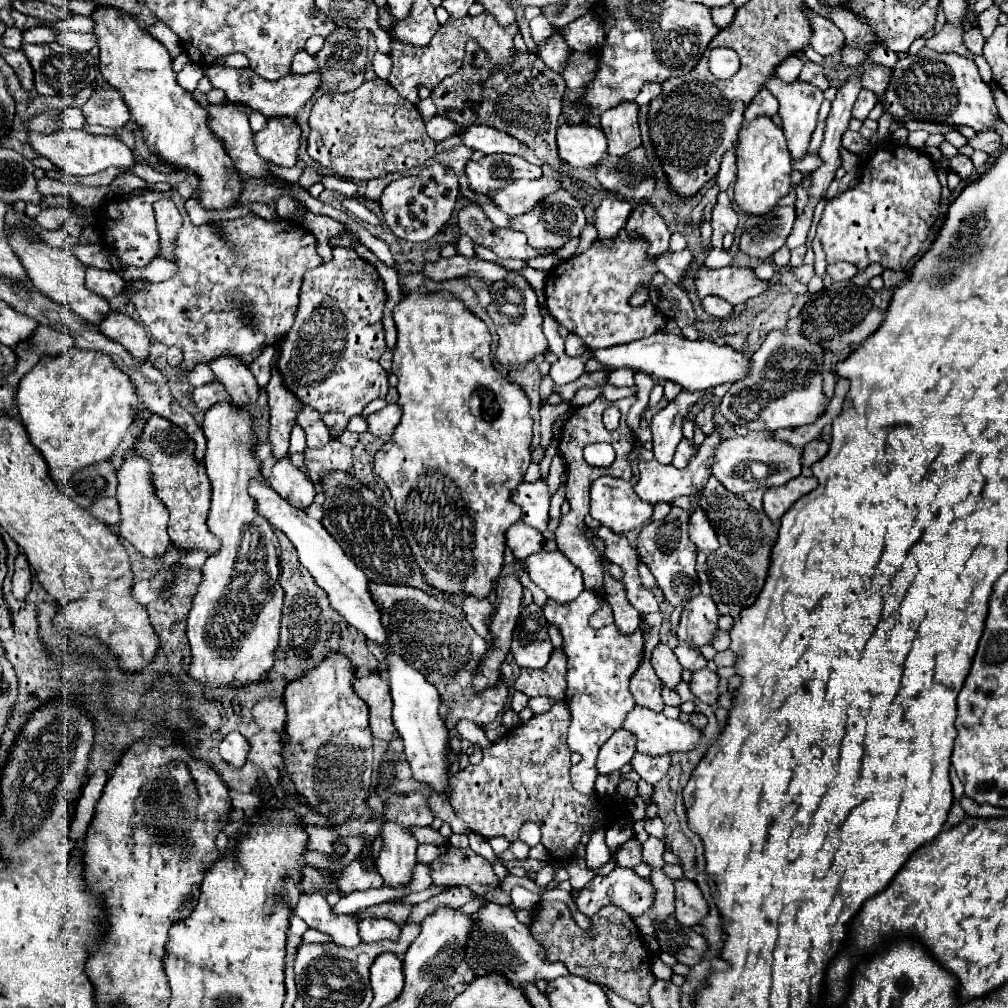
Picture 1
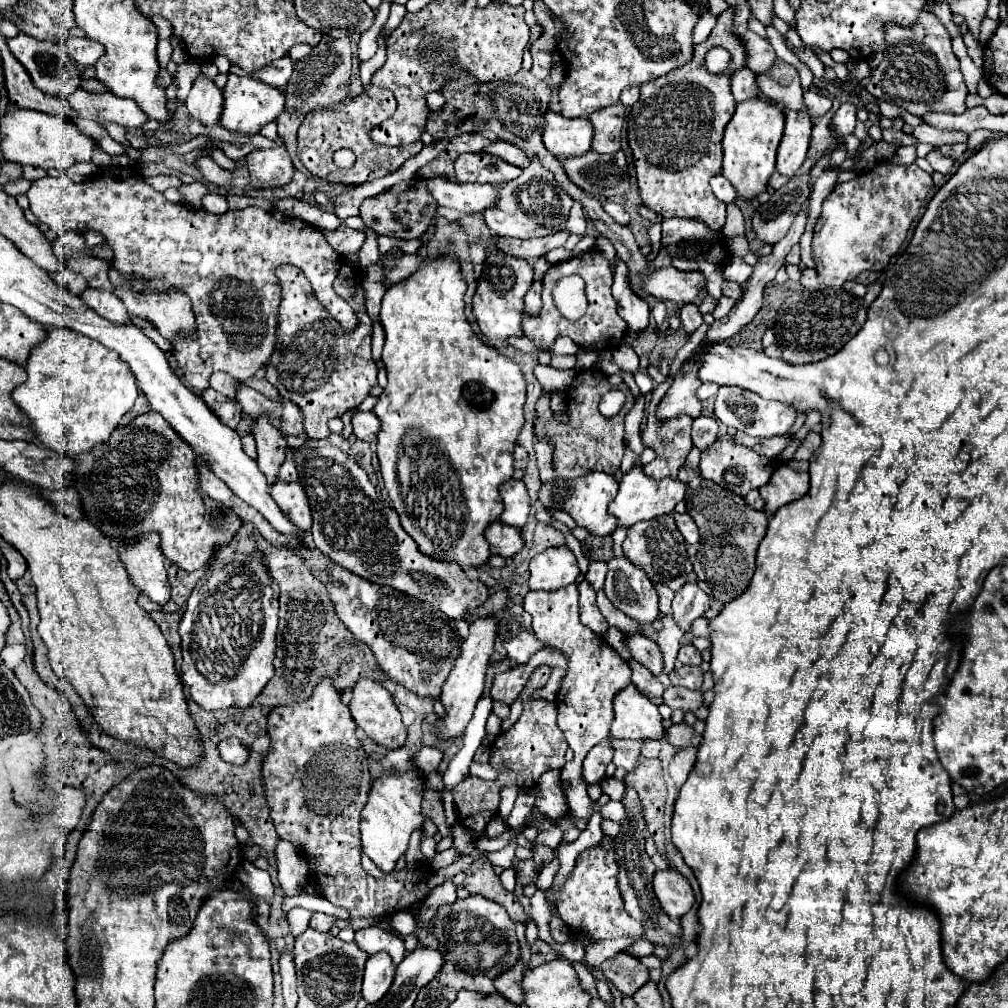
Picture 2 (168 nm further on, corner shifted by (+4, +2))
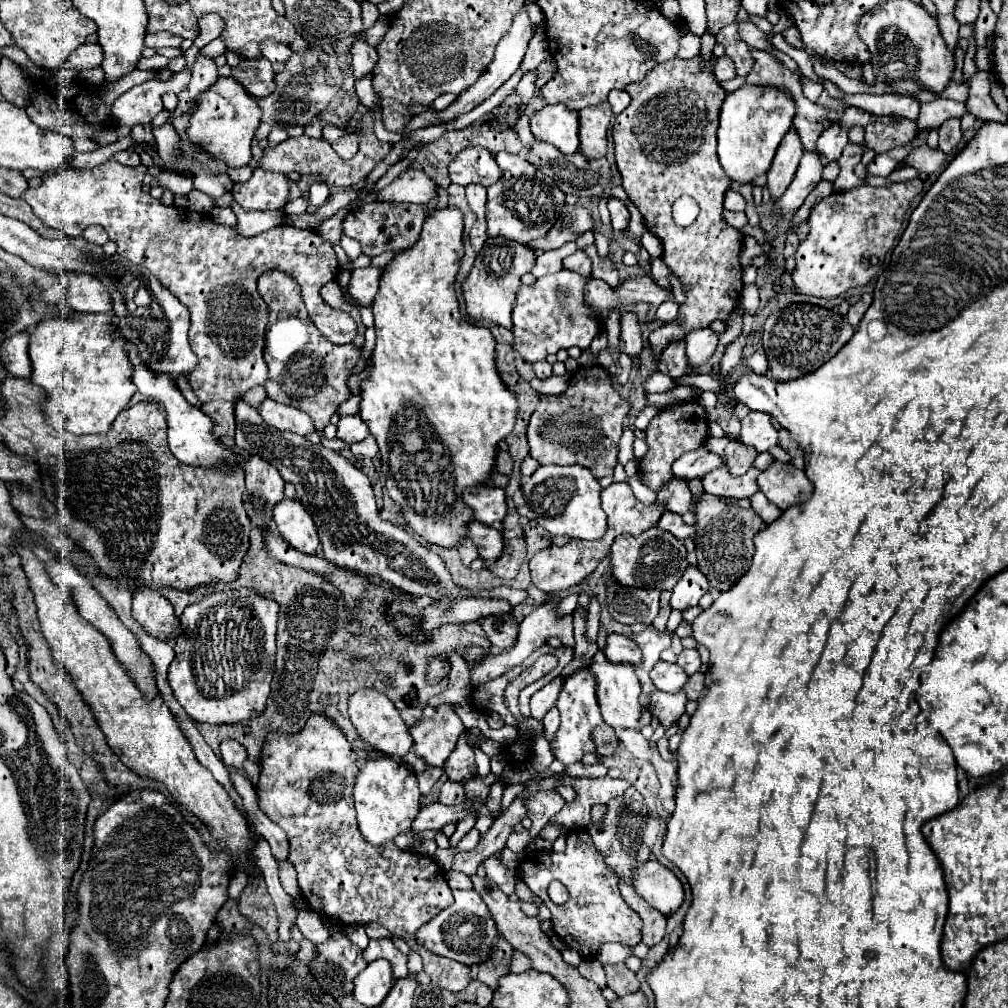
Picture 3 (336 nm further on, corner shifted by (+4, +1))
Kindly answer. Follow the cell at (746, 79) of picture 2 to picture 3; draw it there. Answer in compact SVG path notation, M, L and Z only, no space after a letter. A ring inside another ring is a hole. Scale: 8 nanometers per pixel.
M727 55L715 57L713 75L715 75L717 81L725 81L725 79L733 79L735 77L735 65L731 63L731 59Z

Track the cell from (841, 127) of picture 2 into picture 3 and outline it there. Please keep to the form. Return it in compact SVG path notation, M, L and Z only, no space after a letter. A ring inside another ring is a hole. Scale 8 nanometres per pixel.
M827 127L817 139L817 149L827 161L837 161L847 143L849 143L849 139L847 139L847 131L845 129Z

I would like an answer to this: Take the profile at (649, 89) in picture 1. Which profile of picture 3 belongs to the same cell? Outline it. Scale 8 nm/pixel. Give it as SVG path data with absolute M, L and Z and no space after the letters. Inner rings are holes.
M615 89L615 91L611 91L611 93L609 93L607 101L609 101L609 105L611 105L613 113L615 113L615 115L619 115L619 113L629 105L631 97L627 95L627 91L619 91L619 89Z

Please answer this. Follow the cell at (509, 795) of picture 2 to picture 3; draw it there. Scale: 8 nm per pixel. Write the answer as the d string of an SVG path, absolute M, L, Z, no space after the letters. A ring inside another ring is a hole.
M479 747L474 748L475 753L475 763L477 765L478 777L485 777L488 775L490 770L490 758L479 749Z

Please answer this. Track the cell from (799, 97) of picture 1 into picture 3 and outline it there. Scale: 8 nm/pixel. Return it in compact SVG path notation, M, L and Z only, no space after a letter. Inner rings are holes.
M791 127L791 131L783 137L783 141L775 153L775 159L767 171L767 189L769 189L773 201L777 201L789 187L789 183L797 171L797 163L799 163L801 155L803 155L801 139L799 139L797 131Z

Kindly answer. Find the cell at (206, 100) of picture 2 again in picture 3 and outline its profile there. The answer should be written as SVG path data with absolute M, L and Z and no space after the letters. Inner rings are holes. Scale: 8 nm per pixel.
M197 53L193 69L191 69L191 81L189 81L191 101L199 95L199 91L207 91L207 87L211 87L211 83L215 83L215 79L217 79L215 59Z

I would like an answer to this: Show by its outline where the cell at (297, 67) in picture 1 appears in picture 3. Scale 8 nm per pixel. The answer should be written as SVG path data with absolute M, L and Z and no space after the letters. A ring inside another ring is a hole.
M265 58L245 59L231 69L231 77L243 85L251 97L265 97L275 89L273 67Z

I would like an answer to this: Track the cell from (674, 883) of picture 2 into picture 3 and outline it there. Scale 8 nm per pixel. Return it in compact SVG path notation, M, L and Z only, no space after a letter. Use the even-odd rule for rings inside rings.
M655 859L635 867L629 881L633 889L663 915L671 915L683 903L681 881Z

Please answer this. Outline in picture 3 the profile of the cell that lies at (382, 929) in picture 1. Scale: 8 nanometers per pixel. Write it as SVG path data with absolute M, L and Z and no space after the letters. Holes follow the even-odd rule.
M371 939L369 947L363 951L363 955L365 955L365 961L369 961L369 963L375 959L387 959L391 963L393 975L397 979L409 975L407 957L393 945L391 939Z

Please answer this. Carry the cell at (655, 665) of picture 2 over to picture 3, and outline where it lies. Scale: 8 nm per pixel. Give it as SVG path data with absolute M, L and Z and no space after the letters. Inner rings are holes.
M619 633L607 635L607 645L603 647L603 653L613 663L635 665L641 661L641 651L637 649L635 641L631 641L625 635L619 635Z

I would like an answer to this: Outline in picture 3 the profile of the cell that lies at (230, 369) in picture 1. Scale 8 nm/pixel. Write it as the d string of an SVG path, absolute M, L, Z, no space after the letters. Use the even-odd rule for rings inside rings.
M271 399L263 401L263 405L259 407L259 413L271 427L279 431L293 431L299 435L309 435L315 431L315 425L307 413L283 403L275 403Z

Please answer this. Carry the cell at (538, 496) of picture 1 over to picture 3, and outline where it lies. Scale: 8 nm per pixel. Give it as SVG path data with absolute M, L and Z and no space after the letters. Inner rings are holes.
M471 487L463 491L463 503L473 511L473 519L497 525L507 515L505 491L499 487Z

